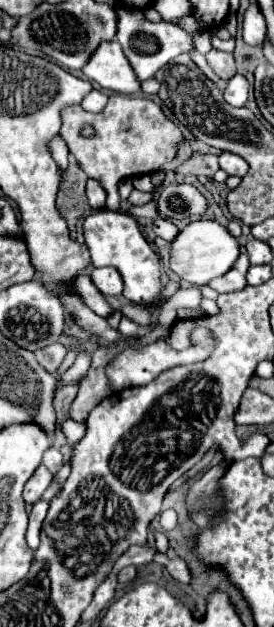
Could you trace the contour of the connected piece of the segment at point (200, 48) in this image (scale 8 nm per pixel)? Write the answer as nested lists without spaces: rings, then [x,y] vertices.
[[[207,31],[195,35],[195,49],[197,49],[197,53],[201,53],[201,55],[205,55],[205,53],[211,51],[211,41],[209,41],[209,33],[207,33]]]

